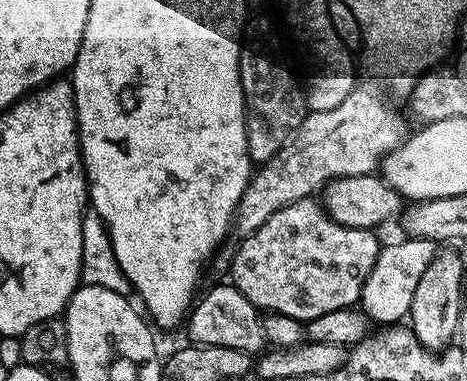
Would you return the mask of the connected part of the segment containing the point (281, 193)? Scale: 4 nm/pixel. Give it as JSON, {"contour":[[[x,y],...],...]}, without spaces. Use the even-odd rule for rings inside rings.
{"contour":[[[357,86],[334,110],[309,112],[286,146],[255,169],[236,207],[235,235],[237,232],[237,237],[243,238],[254,234],[270,214],[278,214],[278,210],[290,206],[290,202],[309,199],[334,178],[373,175],[384,156],[393,152],[405,138],[403,118],[376,88]]]}

